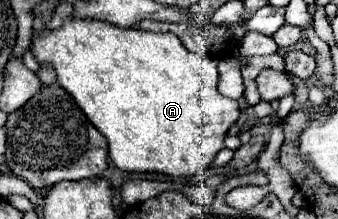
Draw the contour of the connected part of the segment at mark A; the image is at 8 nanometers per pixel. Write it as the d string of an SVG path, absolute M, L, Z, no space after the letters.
M70 16L70 18L66 18L62 22L60 28L38 32L32 38L30 50L38 58L40 66L48 64L48 66L52 66L56 70L58 84L74 98L74 102L82 108L82 112L88 116L88 120L106 136L110 158L120 170L128 170L128 172L162 172L162 174L168 174L173 179L195 176L198 172L202 172L204 168L208 168L210 162L214 160L214 156L224 148L224 136L226 136L228 128L240 116L238 102L222 96L218 92L218 88L216 88L218 86L218 60L212 58L212 56L200 56L200 54L194 54L194 52L186 50L182 46L182 42L174 34L156 34L156 32L146 32L146 30L138 30L138 28L120 28L116 24L108 24L108 22L100 22L100 20L88 20L88 18L76 20L76 18Z

